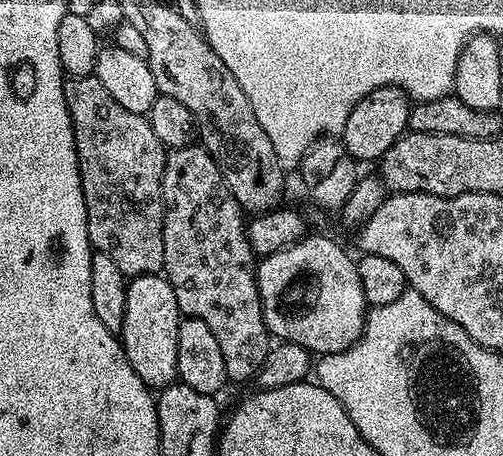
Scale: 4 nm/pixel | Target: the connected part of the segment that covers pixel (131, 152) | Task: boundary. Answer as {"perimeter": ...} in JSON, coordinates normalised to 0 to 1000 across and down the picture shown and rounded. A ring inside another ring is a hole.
{"perimeter":[[[193,164],[137,169],[127,182],[127,224],[147,287],[181,537],[215,557],[215,566],[223,566],[254,610],[320,599],[326,575],[322,393],[334,329],[318,303],[302,294],[296,261],[284,248],[247,241],[247,232],[207,197]]]}

